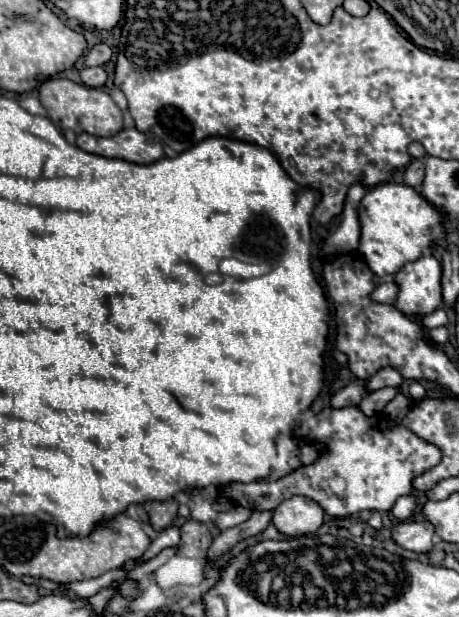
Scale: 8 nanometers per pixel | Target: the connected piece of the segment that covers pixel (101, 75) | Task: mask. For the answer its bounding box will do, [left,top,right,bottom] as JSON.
[80,66,106,88]

